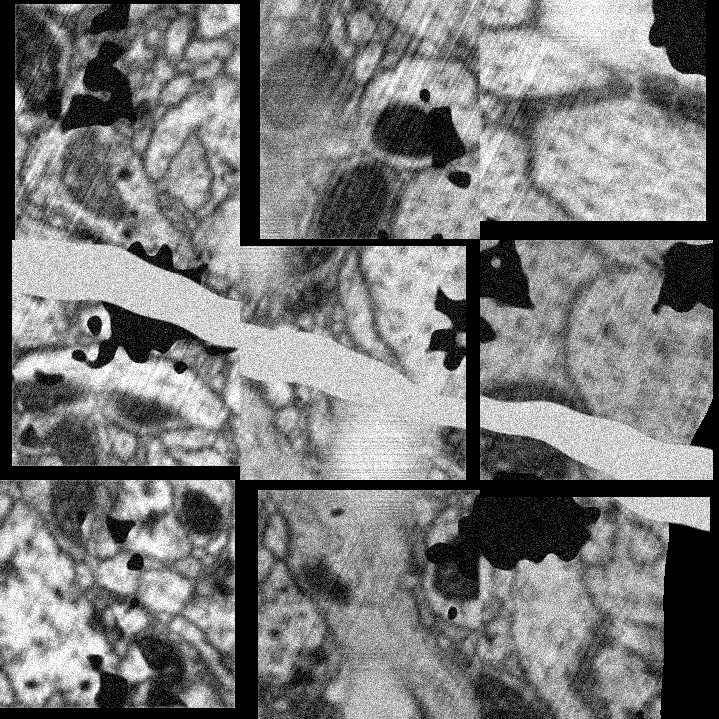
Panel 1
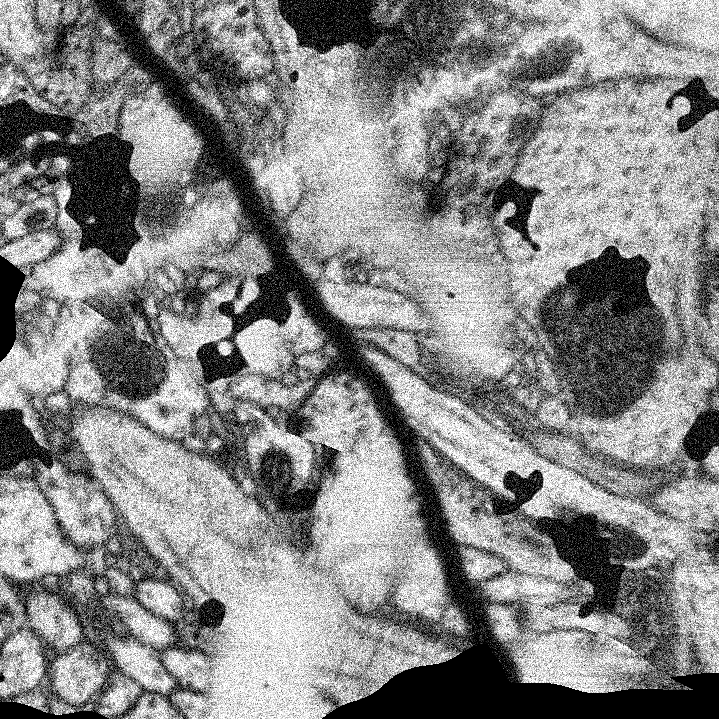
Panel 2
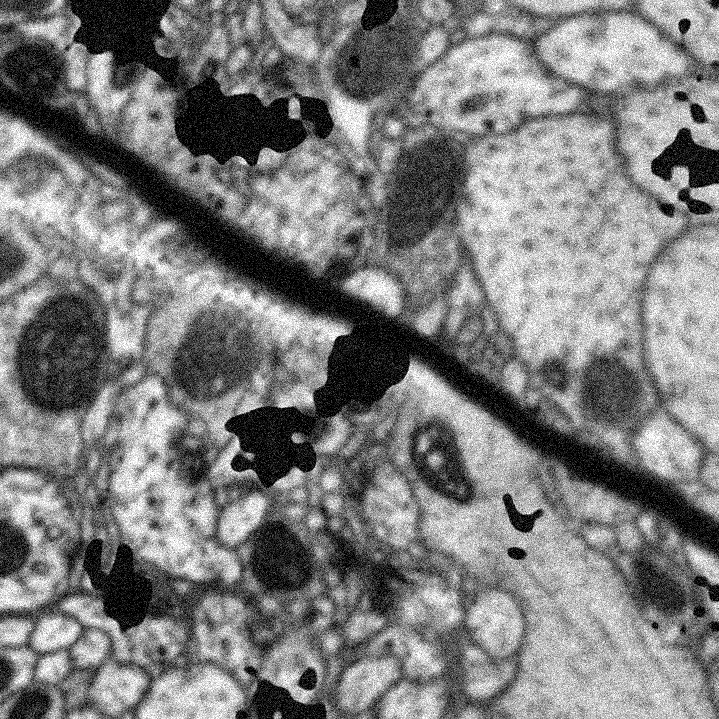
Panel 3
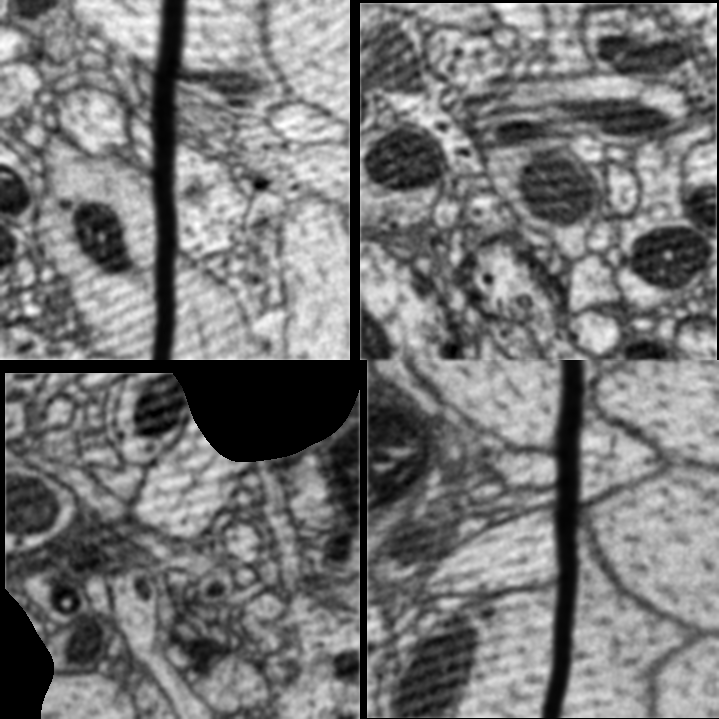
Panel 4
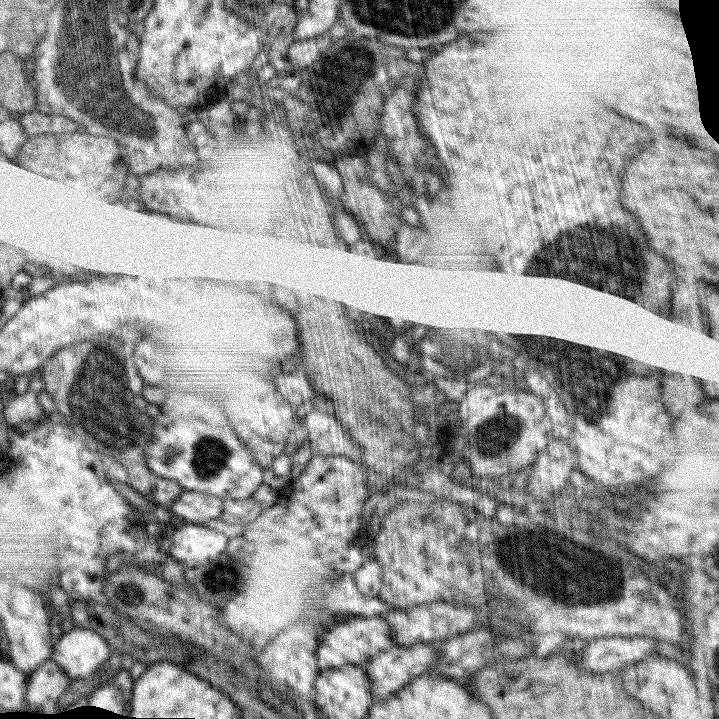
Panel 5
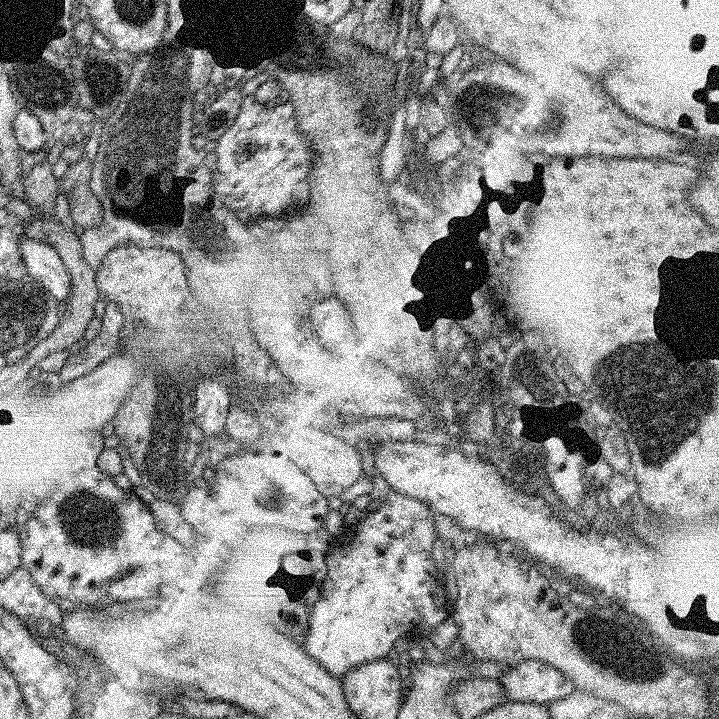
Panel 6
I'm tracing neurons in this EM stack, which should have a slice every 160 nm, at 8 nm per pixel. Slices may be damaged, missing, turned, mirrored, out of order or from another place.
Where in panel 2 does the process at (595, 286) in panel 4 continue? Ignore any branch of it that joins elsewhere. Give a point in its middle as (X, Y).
(262, 389)

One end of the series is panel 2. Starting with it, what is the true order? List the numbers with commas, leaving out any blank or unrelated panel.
2, 6, 5, 1, 3, 4

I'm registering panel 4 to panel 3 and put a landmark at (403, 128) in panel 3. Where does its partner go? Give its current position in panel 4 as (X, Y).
(439, 597)

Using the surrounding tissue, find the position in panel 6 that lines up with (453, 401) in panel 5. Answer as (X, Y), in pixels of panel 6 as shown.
(529, 457)

